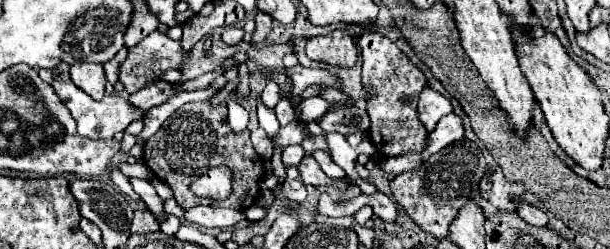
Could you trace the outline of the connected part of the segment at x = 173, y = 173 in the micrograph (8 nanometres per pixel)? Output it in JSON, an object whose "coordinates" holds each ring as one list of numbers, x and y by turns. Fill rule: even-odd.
{"coordinates":[[197,101,187,103,181,109,177,109,163,125,161,129,147,139,143,147,143,163,173,189,173,197,179,207,185,211,195,205,213,205,213,207,231,207,231,209,249,209,259,199,261,181,265,179,265,165,263,159,255,153,251,141,245,141,249,137,249,131,235,133,227,121,227,105,221,103,217,107,211,107,209,101],[227,165,233,173,233,191,225,201,207,201,193,191,189,191,189,185,203,175,203,171,209,171,211,167]]}

